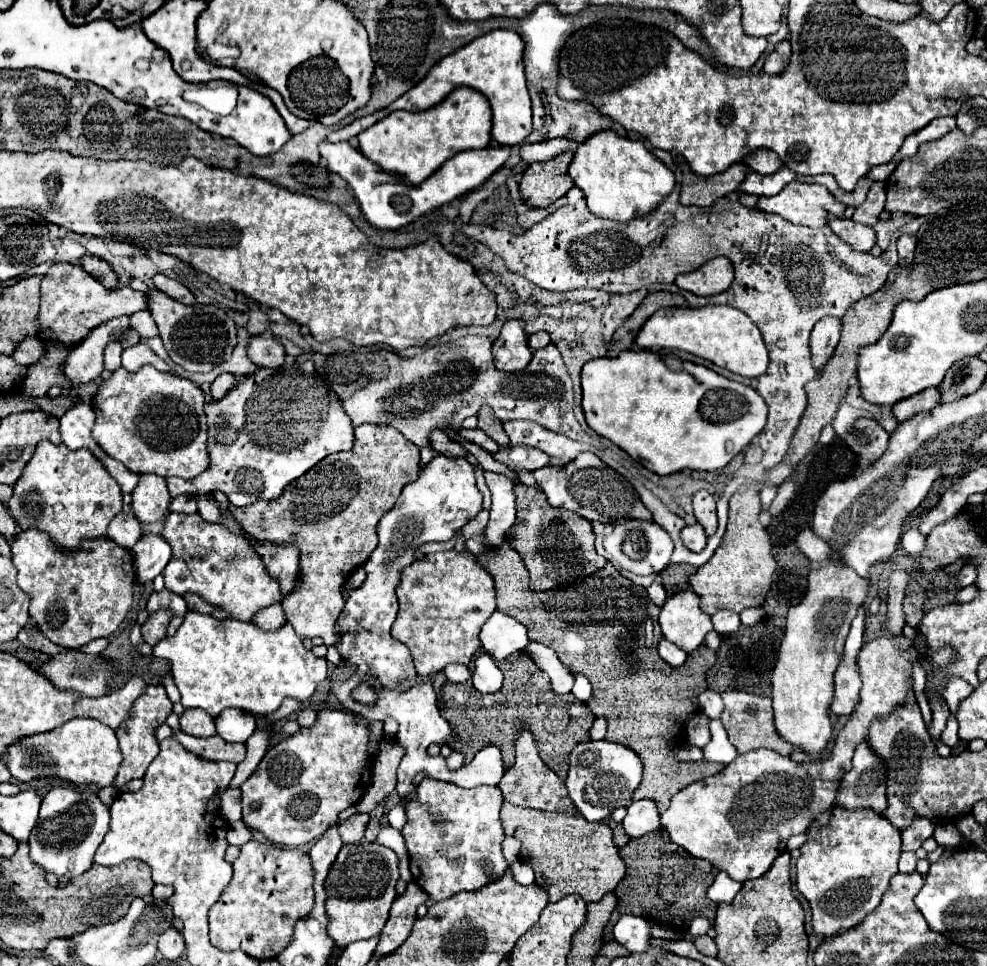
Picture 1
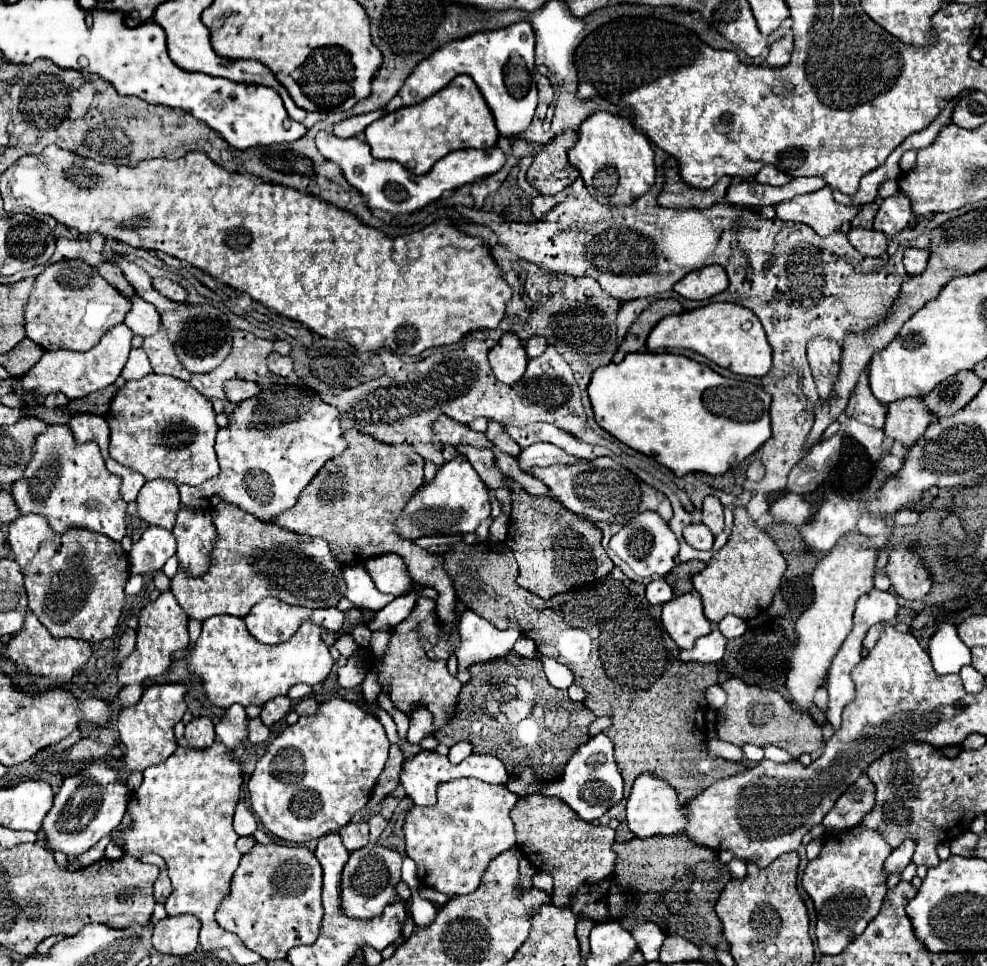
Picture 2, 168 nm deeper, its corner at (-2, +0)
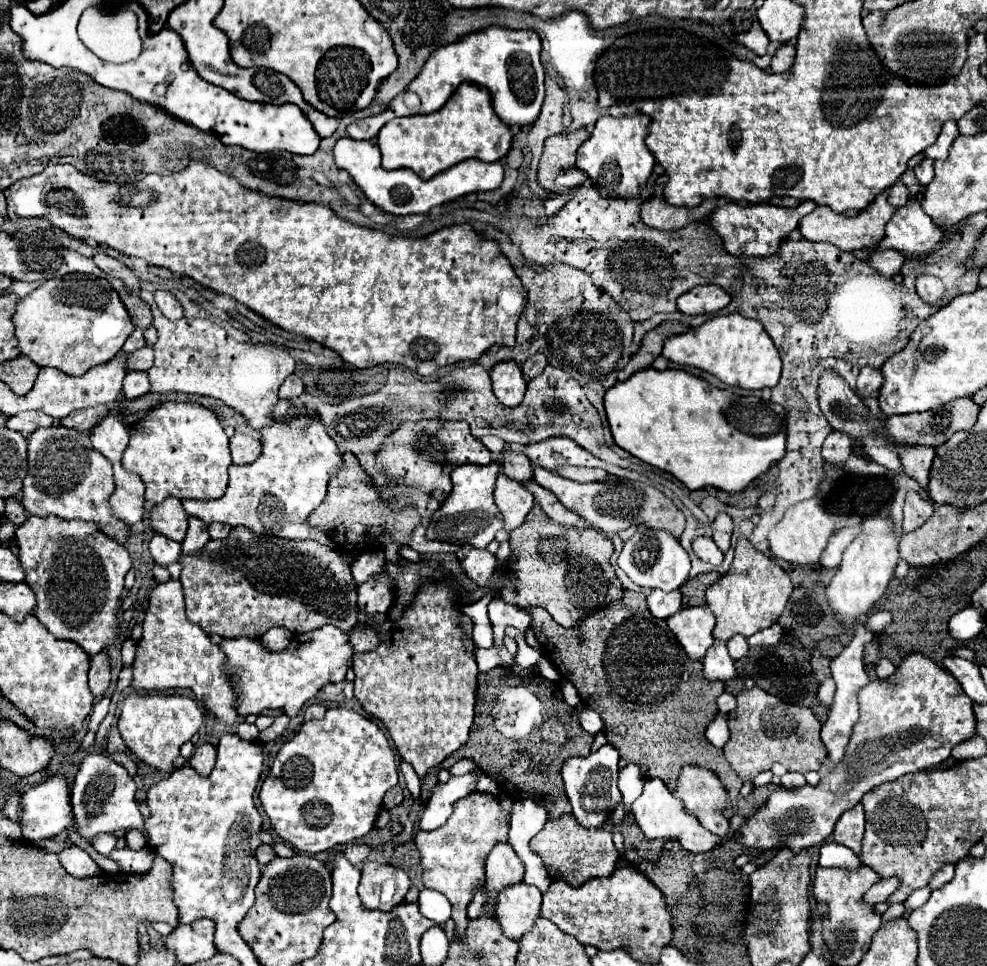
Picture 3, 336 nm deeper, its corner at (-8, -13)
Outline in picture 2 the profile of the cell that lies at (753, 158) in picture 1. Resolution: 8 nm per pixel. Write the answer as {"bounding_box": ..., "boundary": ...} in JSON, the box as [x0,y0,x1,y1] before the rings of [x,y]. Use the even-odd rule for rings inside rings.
{"bounding_box":[756,166,792,186],"boundary":[[[764,166],[764,170],[760,170],[756,174],[756,180],[762,182],[762,184],[770,184],[770,186],[784,186],[792,178],[786,176],[786,174],[782,174],[782,172],[778,172],[778,170],[774,170],[774,166]]]}

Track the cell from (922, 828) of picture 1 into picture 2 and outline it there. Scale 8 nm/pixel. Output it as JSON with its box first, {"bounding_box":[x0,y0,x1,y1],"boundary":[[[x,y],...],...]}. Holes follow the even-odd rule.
{"bounding_box":[884,840,914,874],"boundary":[[[906,840],[902,846],[898,846],[884,862],[884,870],[888,874],[896,874],[896,872],[902,872],[908,864],[910,864],[910,858],[914,854],[914,840]]]}

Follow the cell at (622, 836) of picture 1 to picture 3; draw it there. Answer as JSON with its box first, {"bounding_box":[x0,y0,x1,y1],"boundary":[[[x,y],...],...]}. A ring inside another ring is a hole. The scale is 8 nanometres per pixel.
{"bounding_box":[620,817,666,863],"boundary":[[[632,817],[624,819],[620,833],[624,835],[624,859],[630,863],[640,859],[656,859],[662,851],[662,845],[666,843],[664,839],[644,839]]]}

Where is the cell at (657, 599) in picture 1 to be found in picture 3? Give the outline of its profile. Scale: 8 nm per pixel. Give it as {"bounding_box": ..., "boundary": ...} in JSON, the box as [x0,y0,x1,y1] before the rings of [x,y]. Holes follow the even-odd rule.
{"bounding_box":[648,589,682,619],"boundary":[[[654,589],[648,595],[648,609],[658,619],[668,619],[676,611],[680,611],[680,607],[682,607],[682,595],[680,595],[678,589],[670,591],[670,593]]]}

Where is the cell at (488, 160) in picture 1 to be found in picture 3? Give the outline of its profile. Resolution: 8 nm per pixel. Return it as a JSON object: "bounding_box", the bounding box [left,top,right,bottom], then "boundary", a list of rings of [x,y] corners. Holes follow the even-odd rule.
{"bounding_box":[334,137,504,215],"boundary":[[[342,137],[334,145],[334,161],[338,169],[344,169],[350,173],[354,183],[364,191],[364,195],[382,211],[392,215],[412,215],[412,213],[428,213],[432,207],[454,201],[462,195],[476,193],[476,191],[492,191],[498,189],[504,181],[504,169],[502,163],[484,163],[478,159],[462,161],[448,171],[432,177],[430,181],[420,181],[416,173],[410,169],[396,169],[386,171],[382,167],[374,169],[374,155],[380,155],[380,149],[370,141],[352,141],[350,137]]]}

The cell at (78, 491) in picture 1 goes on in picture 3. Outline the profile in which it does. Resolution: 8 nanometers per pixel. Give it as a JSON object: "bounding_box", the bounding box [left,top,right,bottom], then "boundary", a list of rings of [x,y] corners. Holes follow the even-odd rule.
{"bounding_box":[22,427,130,545],"boundary":[[[42,427],[28,437],[28,475],[22,489],[22,505],[28,515],[94,521],[108,537],[126,545],[130,527],[128,523],[120,523],[108,507],[114,489],[112,467],[102,453],[92,449],[86,433],[66,427]]]}

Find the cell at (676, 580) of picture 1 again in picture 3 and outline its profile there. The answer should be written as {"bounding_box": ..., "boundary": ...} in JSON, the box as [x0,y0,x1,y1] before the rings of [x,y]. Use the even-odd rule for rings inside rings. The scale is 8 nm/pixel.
{"bounding_box":[680,571,720,607],"boundary":[[[716,571],[712,573],[702,573],[698,577],[692,577],[688,579],[682,587],[680,587],[680,593],[682,593],[682,605],[684,607],[692,607],[692,605],[704,605],[704,591],[716,583],[720,579],[720,575]]]}

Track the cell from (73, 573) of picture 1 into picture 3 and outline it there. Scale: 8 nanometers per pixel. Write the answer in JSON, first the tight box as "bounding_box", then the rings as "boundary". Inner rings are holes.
{"bounding_box":[16,517,132,655],"boundary":[[[28,517],[26,523],[16,529],[16,547],[26,573],[24,581],[36,593],[34,615],[54,637],[74,641],[88,655],[96,655],[116,641],[116,611],[124,591],[124,577],[132,567],[130,555],[120,543],[104,535],[92,521]],[[56,555],[62,555],[62,565],[58,565],[60,557]]]}

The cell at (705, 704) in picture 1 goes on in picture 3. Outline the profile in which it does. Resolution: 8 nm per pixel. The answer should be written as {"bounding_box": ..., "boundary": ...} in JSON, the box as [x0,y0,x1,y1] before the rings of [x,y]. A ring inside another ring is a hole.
{"bounding_box":[718,693,736,715],"boundary":[[[722,693],[722,695],[718,697],[718,711],[724,713],[724,715],[728,715],[728,713],[732,713],[734,709],[736,709],[736,697],[730,695],[730,693]]]}

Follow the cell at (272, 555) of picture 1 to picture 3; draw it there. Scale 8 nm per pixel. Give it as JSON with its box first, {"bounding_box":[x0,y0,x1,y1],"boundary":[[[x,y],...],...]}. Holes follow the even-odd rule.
{"bounding_box":[180,527,358,639],"boundary":[[[234,527],[226,539],[210,541],[200,557],[182,555],[180,563],[184,567],[180,583],[184,587],[186,615],[208,635],[260,639],[260,635],[272,625],[282,625],[292,633],[306,633],[322,625],[334,625],[344,633],[350,633],[358,623],[358,595],[350,567],[342,561],[342,555],[336,549],[312,539],[282,539],[256,535],[254,531],[248,531],[248,527]]]}

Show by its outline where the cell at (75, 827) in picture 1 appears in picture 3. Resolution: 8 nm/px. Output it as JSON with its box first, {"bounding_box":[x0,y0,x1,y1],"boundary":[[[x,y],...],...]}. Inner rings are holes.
{"bounding_box":[72,753,148,843],"boundary":[[[90,753],[80,765],[74,785],[76,785],[76,787],[72,787],[74,823],[76,823],[78,835],[86,843],[92,843],[92,839],[96,839],[96,835],[100,835],[100,833],[118,833],[118,831],[128,831],[128,829],[139,829],[148,842],[144,819],[142,819],[142,815],[138,811],[138,803],[134,799],[136,783],[122,765],[112,761],[108,755]]]}

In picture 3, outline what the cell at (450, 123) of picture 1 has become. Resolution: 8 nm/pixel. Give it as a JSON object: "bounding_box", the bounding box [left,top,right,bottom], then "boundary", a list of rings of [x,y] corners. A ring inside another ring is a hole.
{"bounding_box":[378,83,512,181],"boundary":[[[462,83],[442,109],[428,115],[392,119],[378,133],[382,167],[412,169],[424,181],[466,159],[500,161],[510,151],[510,141],[512,131],[494,113],[488,91],[474,83]]]}

